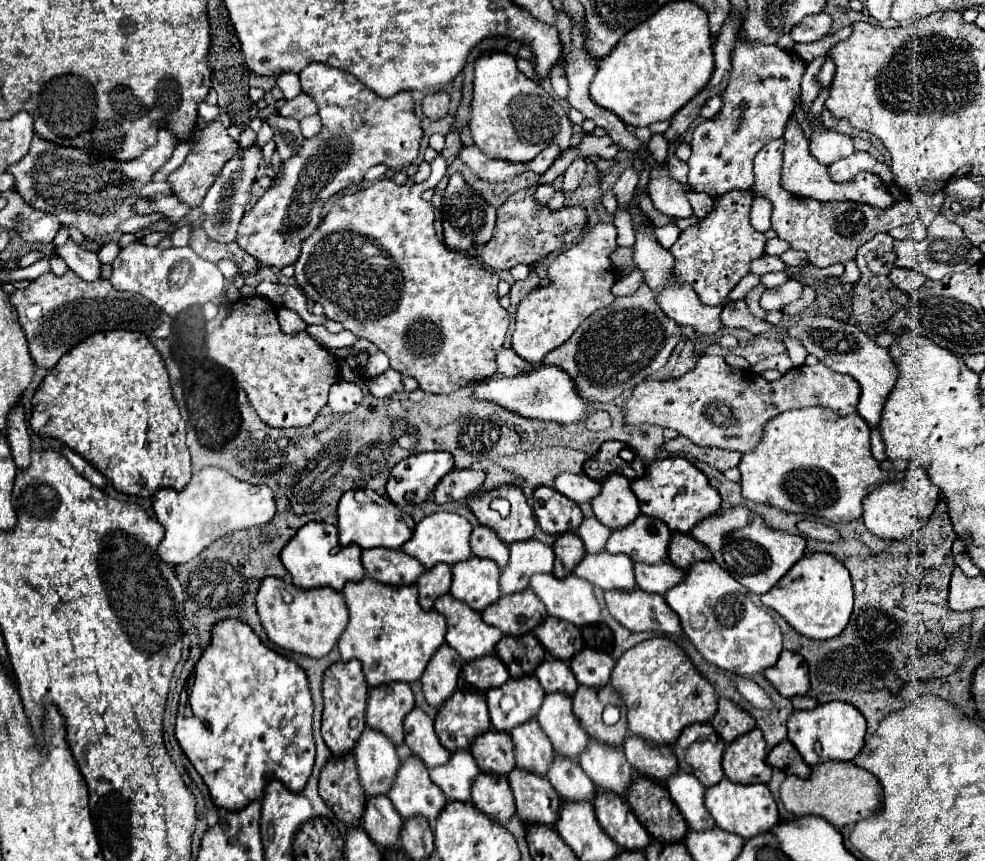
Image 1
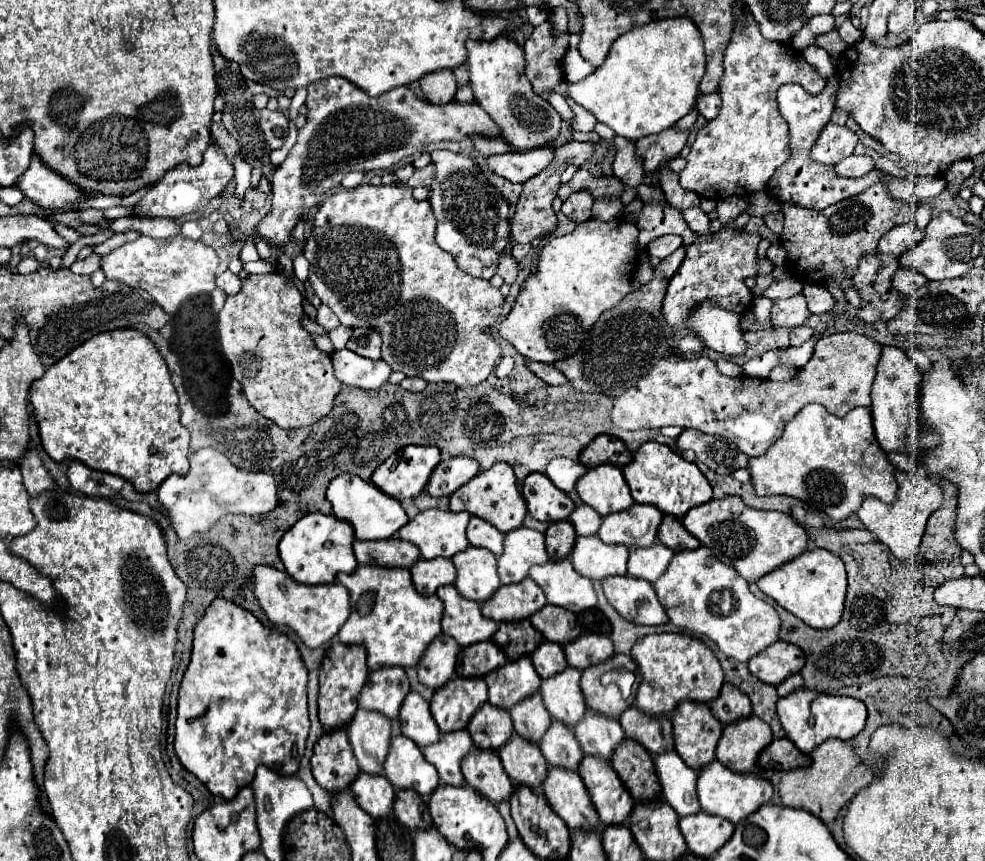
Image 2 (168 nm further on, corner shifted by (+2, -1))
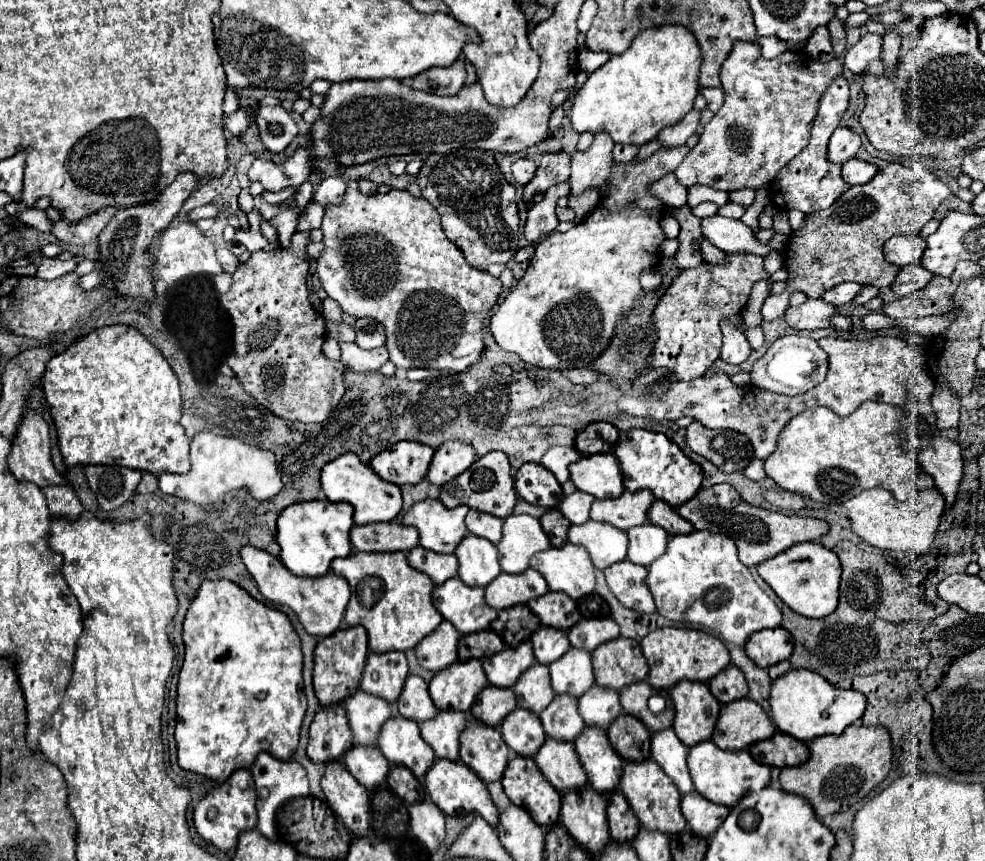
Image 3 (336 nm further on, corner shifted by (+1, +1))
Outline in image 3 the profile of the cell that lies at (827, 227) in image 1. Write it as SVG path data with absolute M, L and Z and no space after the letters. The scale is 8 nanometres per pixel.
M891 162L879 170L871 182L851 186L819 216L805 216L803 228L793 232L783 248L783 262L789 270L787 288L783 294L765 300L761 308L763 322L777 320L785 314L793 290L799 290L809 298L819 298L825 290L841 282L859 282L875 288L891 286L899 268L893 268L893 264L885 260L881 252L885 240L895 234L919 234L949 194L951 188L923 164L905 166Z

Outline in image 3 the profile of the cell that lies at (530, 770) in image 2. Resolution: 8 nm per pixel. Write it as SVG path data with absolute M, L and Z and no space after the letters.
M521 708L503 720L501 736L509 750L517 756L535 756L547 738L539 716L533 716L533 712Z

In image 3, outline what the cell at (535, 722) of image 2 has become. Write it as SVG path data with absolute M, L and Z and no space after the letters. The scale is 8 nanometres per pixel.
M535 664L533 668L529 668L529 672L525 672L521 680L517 680L513 692L517 696L519 708L541 714L555 698L549 682L549 668L543 664Z

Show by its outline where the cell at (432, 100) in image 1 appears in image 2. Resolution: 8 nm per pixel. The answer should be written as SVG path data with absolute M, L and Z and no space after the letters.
M436 70L418 80L426 100L436 104L448 104L456 94L456 78L452 70Z

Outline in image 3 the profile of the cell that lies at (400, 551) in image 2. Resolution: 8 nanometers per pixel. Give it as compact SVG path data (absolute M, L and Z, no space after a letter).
M397 522L355 526L349 536L359 552L409 552L419 546L417 530Z

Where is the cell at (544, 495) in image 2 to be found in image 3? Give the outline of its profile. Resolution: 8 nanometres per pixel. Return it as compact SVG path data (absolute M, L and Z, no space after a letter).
M531 462L519 468L515 476L515 488L525 502L543 506L547 510L557 508L557 504L561 504L565 496L555 476L541 464L531 464Z

